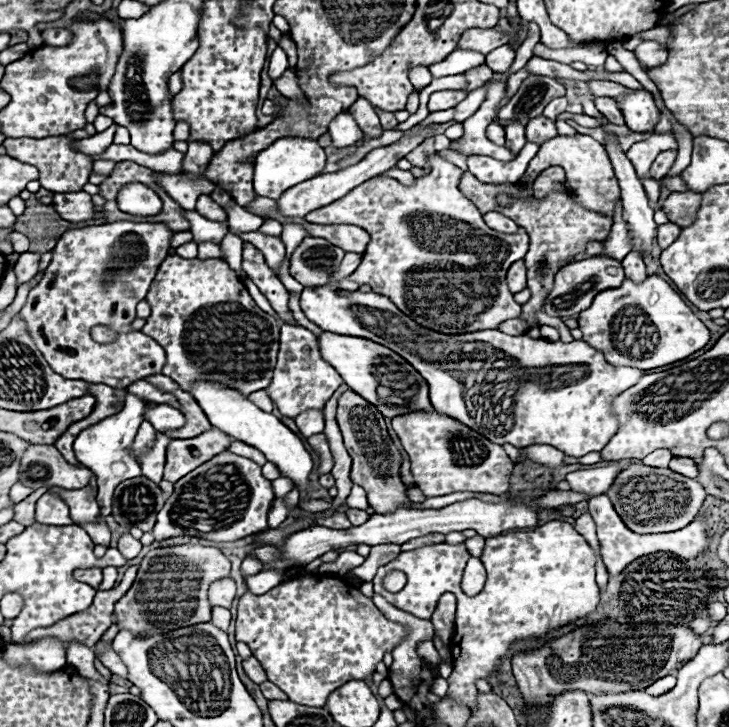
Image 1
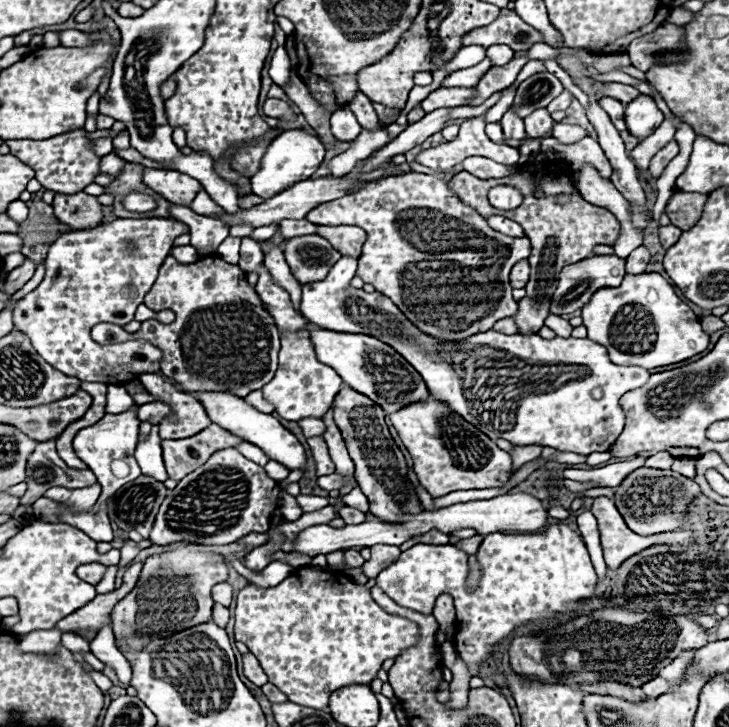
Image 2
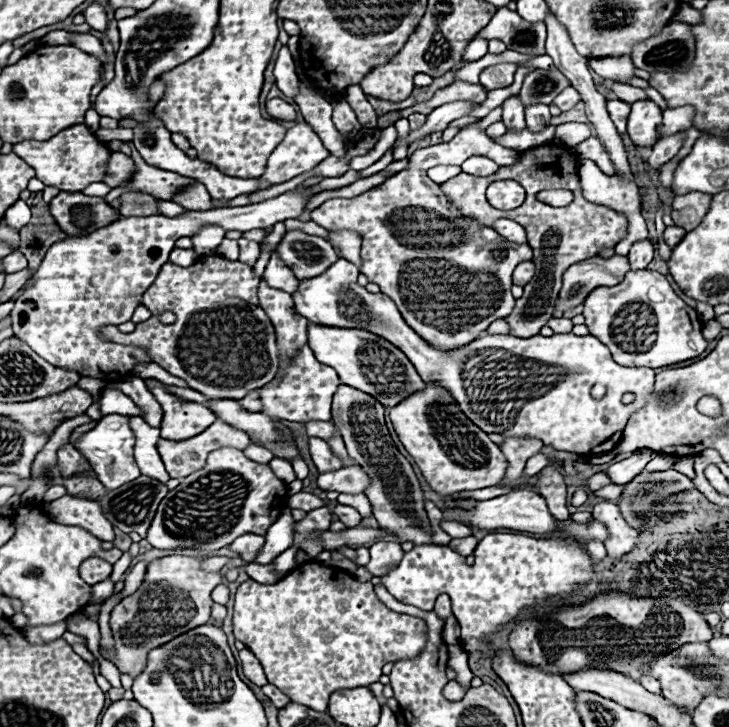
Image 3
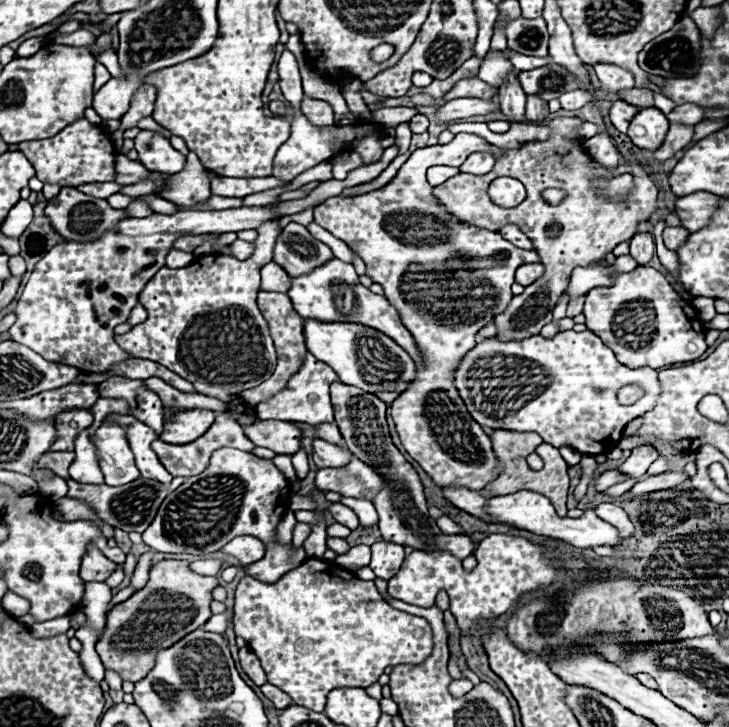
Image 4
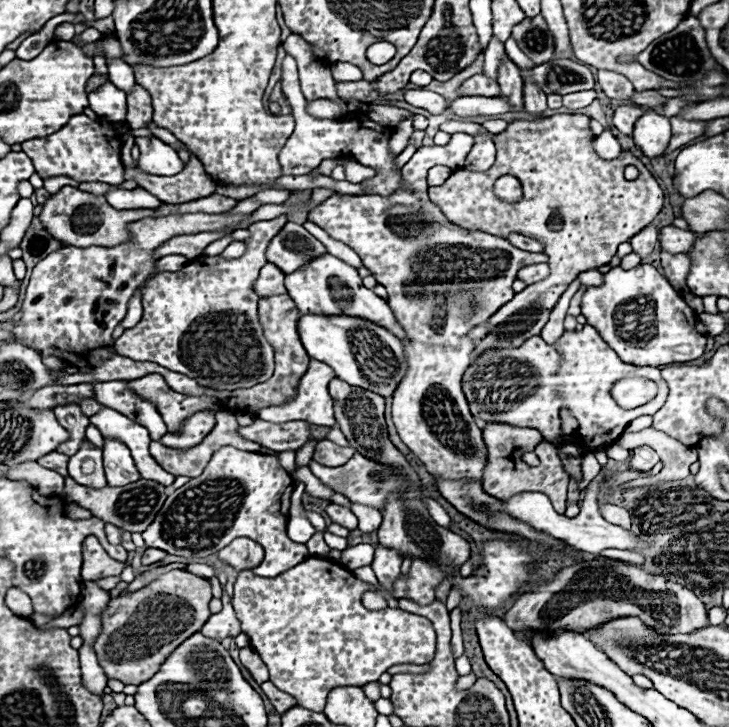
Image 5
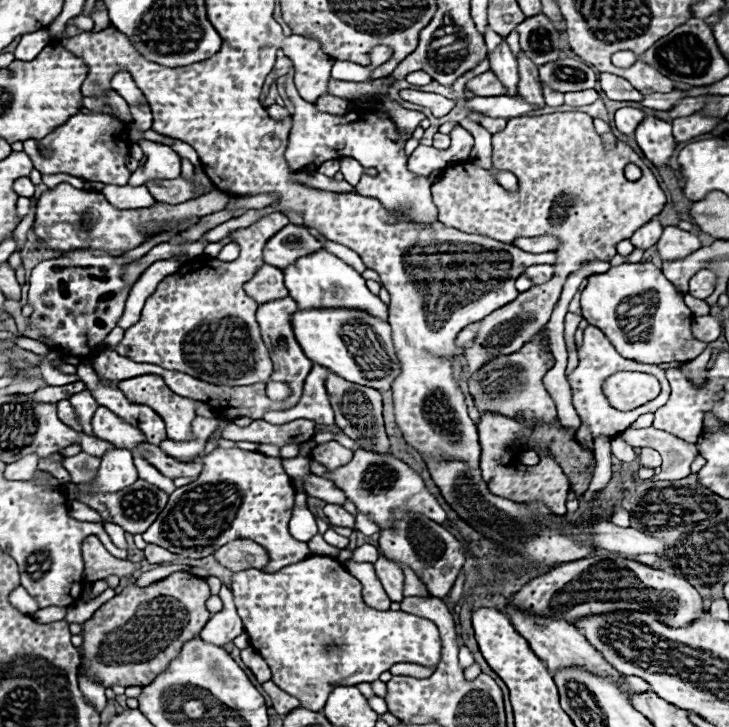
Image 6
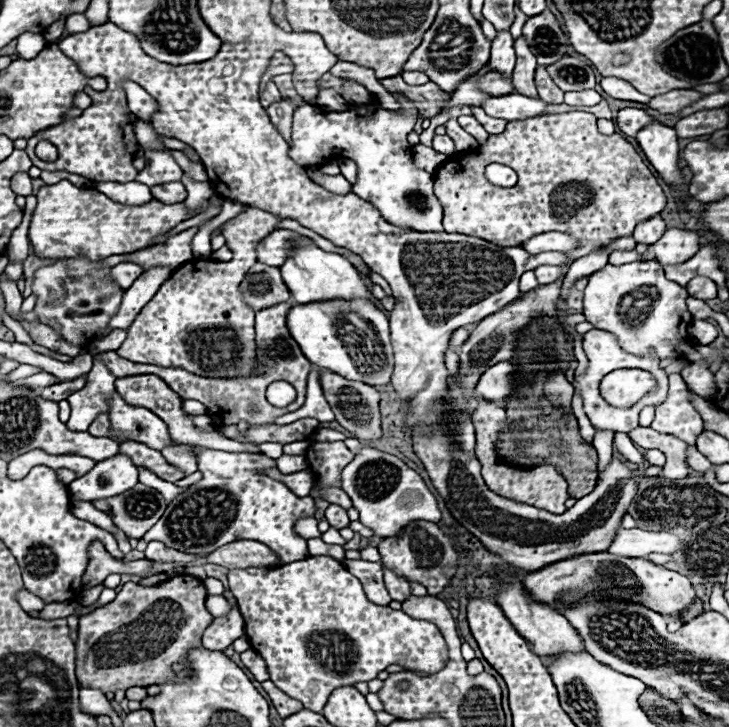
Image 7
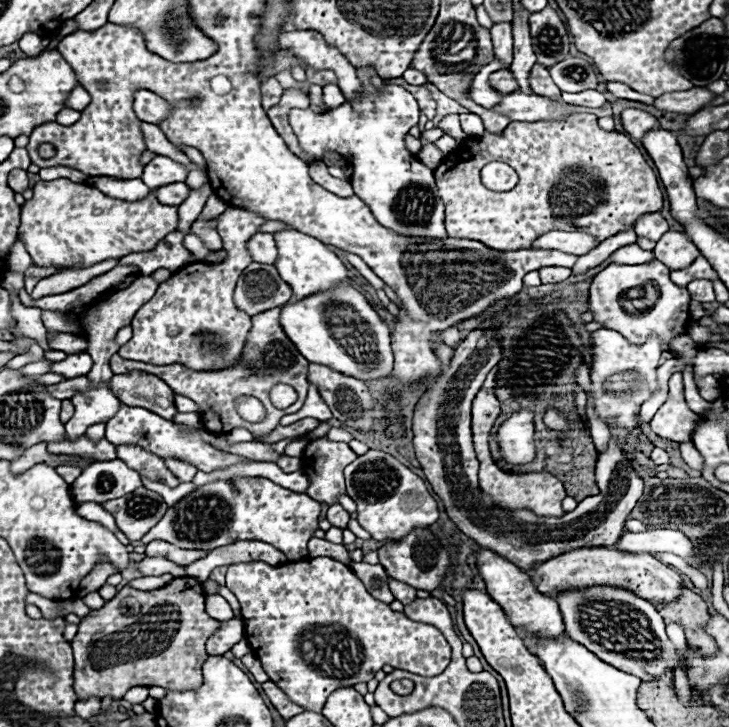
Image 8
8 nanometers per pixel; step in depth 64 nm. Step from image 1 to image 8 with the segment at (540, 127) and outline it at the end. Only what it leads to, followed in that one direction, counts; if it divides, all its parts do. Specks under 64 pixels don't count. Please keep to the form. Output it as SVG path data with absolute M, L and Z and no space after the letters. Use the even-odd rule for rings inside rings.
M522 8L522 14L524 14L522 20L514 18L514 22L512 22L512 26L514 26L514 30L512 30L514 32L514 62L512 62L510 70L514 72L514 78L518 80L520 92L532 92L528 76L530 76L532 66L536 64L536 56L532 52L530 34L528 34L528 16L530 16L530 12L526 12Z

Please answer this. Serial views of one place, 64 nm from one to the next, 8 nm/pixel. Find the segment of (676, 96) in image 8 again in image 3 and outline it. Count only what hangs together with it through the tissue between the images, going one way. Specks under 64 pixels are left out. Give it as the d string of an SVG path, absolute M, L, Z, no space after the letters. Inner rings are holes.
M612 84L612 94L614 94L618 100L628 102L628 104L648 98L642 88L634 88L634 86L628 86L628 84Z

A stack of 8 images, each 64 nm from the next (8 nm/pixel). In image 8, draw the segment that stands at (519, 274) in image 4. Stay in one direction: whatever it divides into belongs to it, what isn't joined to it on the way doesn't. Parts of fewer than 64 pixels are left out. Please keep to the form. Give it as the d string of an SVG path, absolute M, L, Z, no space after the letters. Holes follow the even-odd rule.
M544 266L538 270L542 284L554 284L554 282L564 282L572 270L570 268L562 268L562 266Z

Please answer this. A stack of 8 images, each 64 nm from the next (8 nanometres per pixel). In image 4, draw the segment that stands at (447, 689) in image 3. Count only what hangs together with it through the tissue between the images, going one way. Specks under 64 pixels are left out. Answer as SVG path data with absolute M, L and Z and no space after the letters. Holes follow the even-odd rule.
M452 680L452 684L450 684L450 694L454 696L454 698L460 698L460 696L464 696L466 692L470 692L472 690L472 682L470 680Z

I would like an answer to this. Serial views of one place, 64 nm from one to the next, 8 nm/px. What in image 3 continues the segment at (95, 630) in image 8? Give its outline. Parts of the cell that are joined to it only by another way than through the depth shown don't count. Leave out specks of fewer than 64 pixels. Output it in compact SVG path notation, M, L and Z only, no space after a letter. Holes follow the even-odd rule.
M178 554L152 560L146 568L142 586L114 606L110 614L110 628L116 642L116 656L110 658L108 654L104 654L104 658L114 662L120 672L136 678L146 666L146 656L152 648L162 646L182 632L188 632L210 620L210 608L214 604L210 592L224 582L224 574L204 572L200 568L202 560L204 558Z

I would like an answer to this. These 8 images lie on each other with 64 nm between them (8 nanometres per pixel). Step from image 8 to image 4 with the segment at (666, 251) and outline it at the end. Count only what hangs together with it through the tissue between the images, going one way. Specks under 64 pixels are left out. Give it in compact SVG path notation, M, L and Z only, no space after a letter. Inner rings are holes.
M666 226L666 228L664 228L664 244L666 244L666 248L668 248L668 250L674 250L674 248L682 246L682 244L686 242L688 234L690 234L690 232L688 232L686 228L682 228L682 226L676 226L676 228Z

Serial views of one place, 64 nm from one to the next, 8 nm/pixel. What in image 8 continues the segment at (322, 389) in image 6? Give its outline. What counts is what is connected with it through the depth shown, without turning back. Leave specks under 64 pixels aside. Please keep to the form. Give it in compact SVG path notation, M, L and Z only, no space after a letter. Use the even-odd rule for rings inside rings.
M310 384L310 388L308 388L308 398L306 398L304 406L302 406L298 412L283 416L280 424L287 426L298 422L298 420L302 420L302 418L316 418L316 420L320 420L320 422L326 422L326 420L332 418L330 408L328 408L326 402L320 398L318 388L316 388L314 384Z

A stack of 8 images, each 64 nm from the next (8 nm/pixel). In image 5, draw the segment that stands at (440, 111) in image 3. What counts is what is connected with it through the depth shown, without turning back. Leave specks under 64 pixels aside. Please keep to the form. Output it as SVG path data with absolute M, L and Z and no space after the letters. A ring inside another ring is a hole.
M462 96L450 102L448 110L460 118L466 116L496 116L496 114L504 114L504 112L512 112L514 108L500 100L498 96L494 98L484 98L484 96Z

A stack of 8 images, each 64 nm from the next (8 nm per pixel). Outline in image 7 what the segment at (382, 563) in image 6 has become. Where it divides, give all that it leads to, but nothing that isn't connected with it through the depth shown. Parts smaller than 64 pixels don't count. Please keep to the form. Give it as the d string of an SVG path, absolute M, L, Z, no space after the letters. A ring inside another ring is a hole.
M382 566L382 572L384 572L384 584L386 584L386 590L390 592L392 600L406 600L410 596L410 584L406 578L398 576L396 572L390 572L390 568Z

